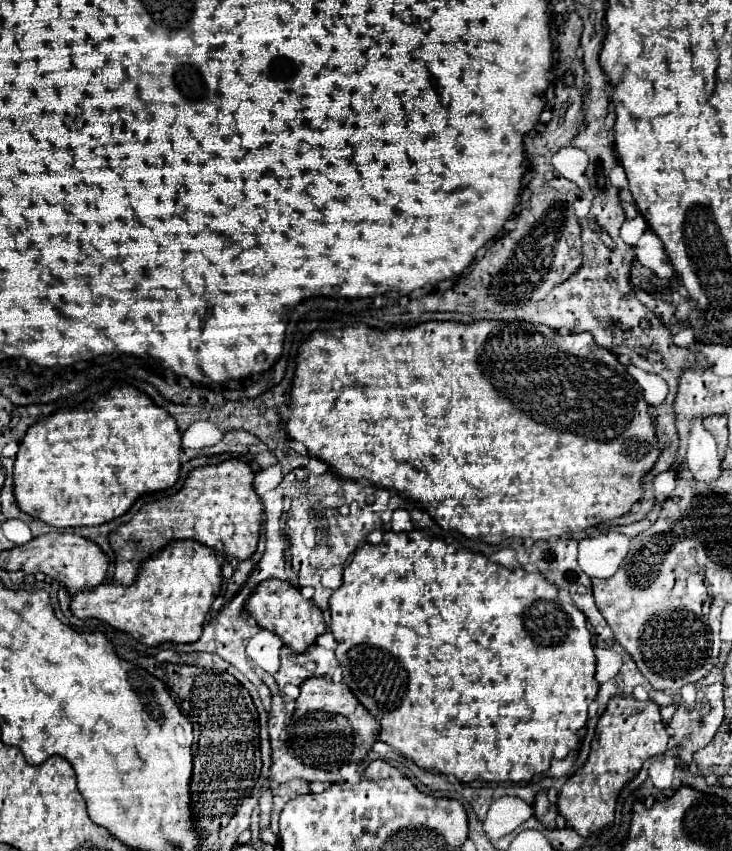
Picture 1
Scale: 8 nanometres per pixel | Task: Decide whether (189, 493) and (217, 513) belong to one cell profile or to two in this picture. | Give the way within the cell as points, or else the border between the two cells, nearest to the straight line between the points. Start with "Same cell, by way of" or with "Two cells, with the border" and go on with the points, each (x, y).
Same cell, by way of (192, 507)

